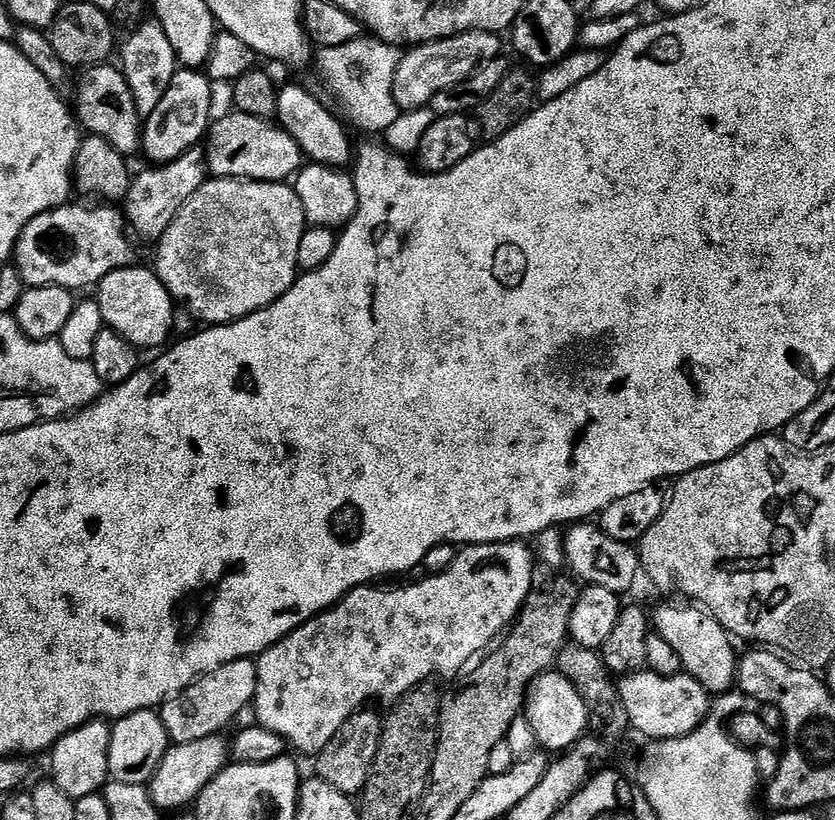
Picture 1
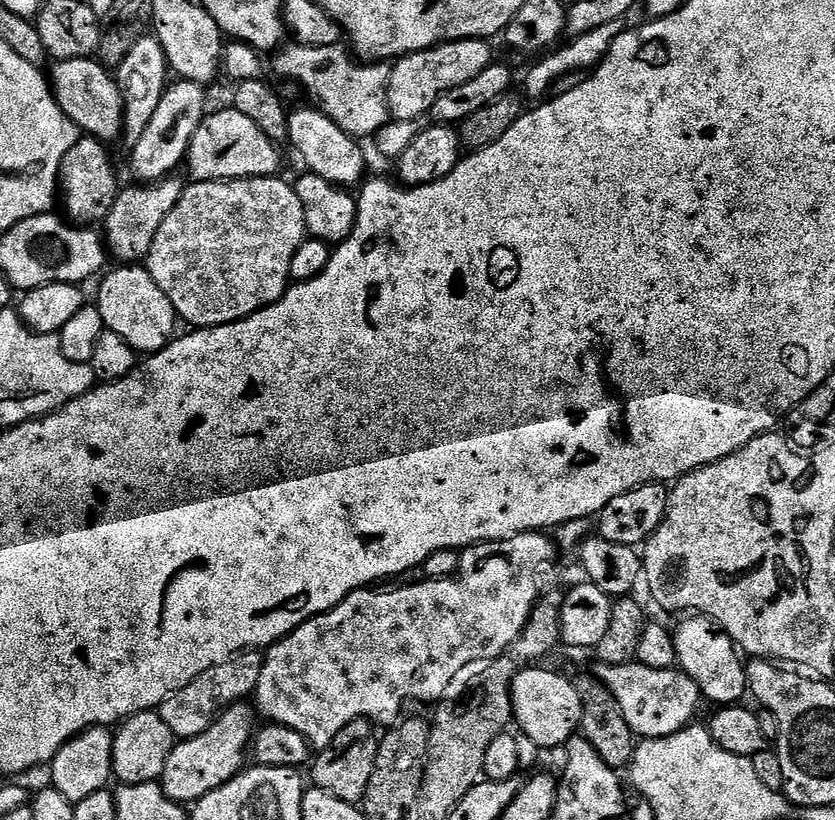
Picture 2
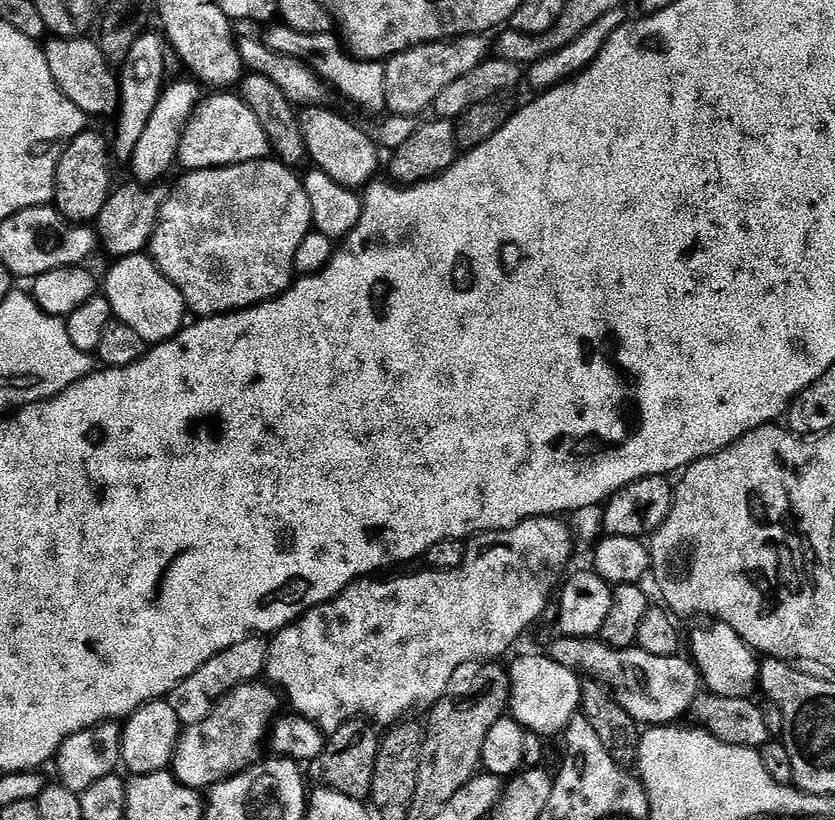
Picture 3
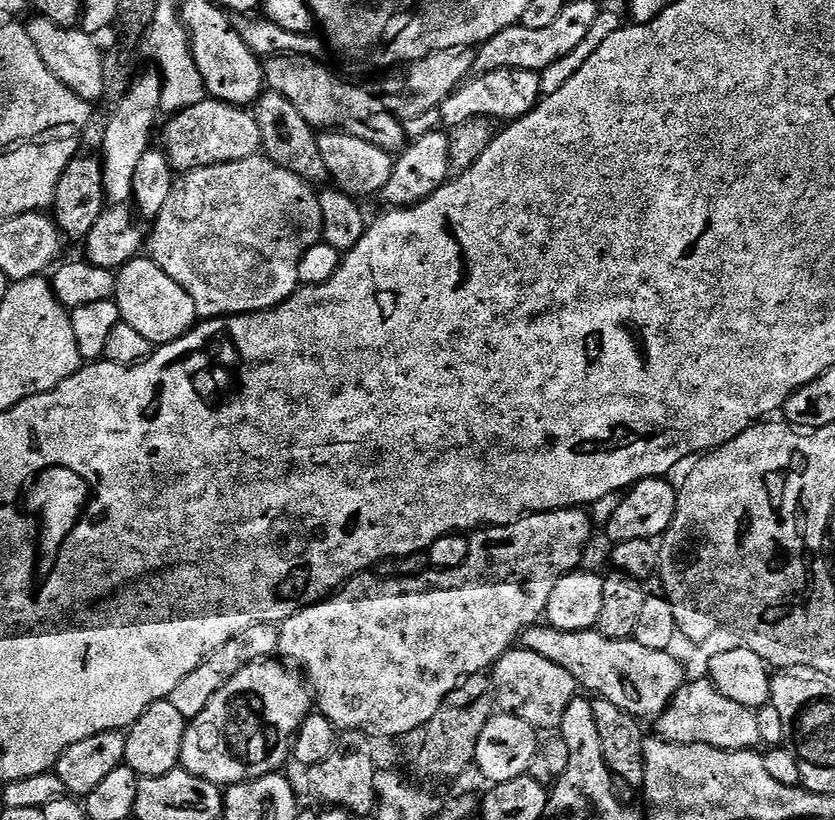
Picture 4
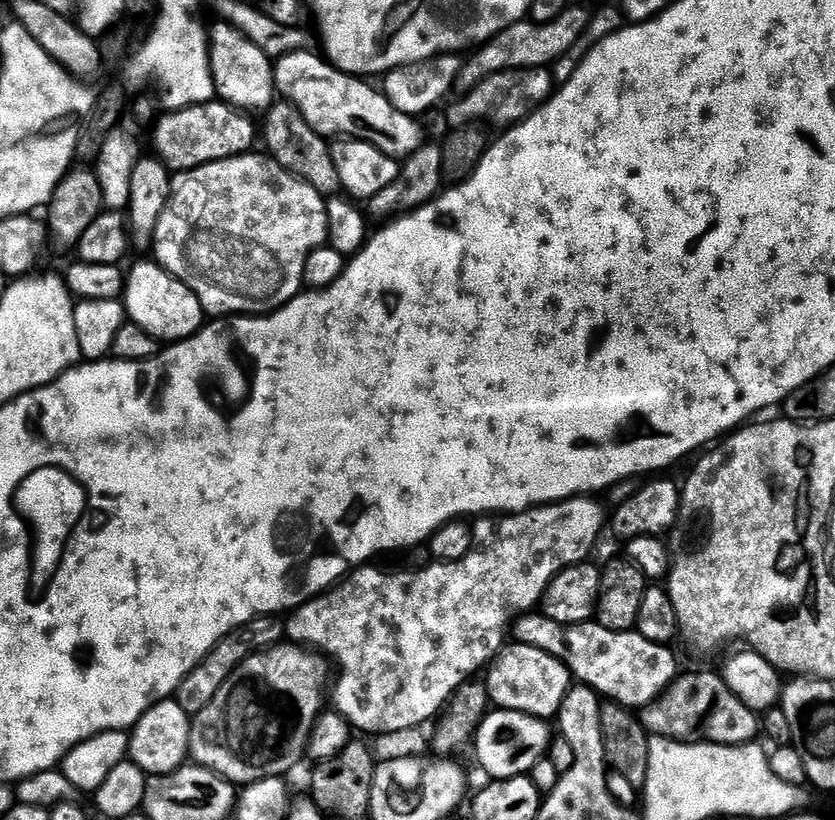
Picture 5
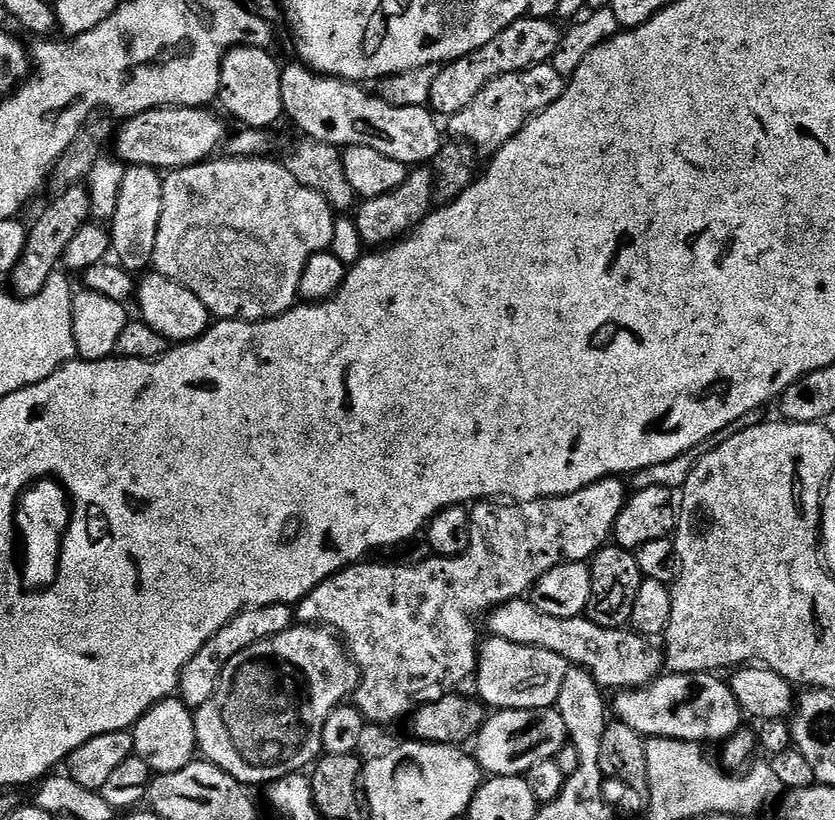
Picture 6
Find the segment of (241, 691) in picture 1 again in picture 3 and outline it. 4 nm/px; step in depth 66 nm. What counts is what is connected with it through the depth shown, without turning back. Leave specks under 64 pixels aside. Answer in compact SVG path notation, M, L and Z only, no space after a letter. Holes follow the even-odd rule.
M249 634L242 642L222 650L210 662L206 662L190 678L186 678L175 690L168 693L166 703L174 710L181 725L197 724L207 718L216 708L216 703L238 686L259 681L268 666L269 641L260 634Z

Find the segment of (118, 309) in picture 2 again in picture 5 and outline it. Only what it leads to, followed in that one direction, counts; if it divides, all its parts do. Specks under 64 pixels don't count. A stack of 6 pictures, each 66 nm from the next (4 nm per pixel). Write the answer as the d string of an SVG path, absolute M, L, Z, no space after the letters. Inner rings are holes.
M151 259L127 269L122 303L131 323L142 326L151 336L161 342L189 340L206 323L204 307L198 298L180 280L176 280Z

